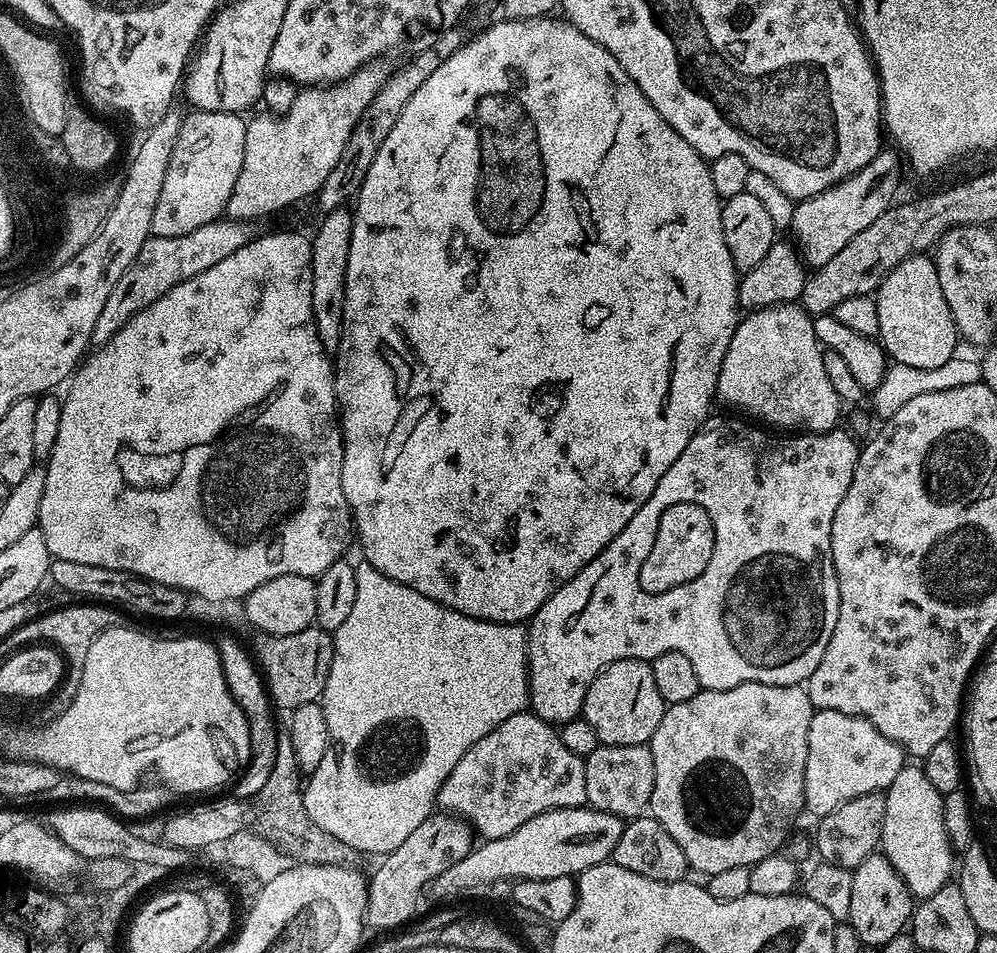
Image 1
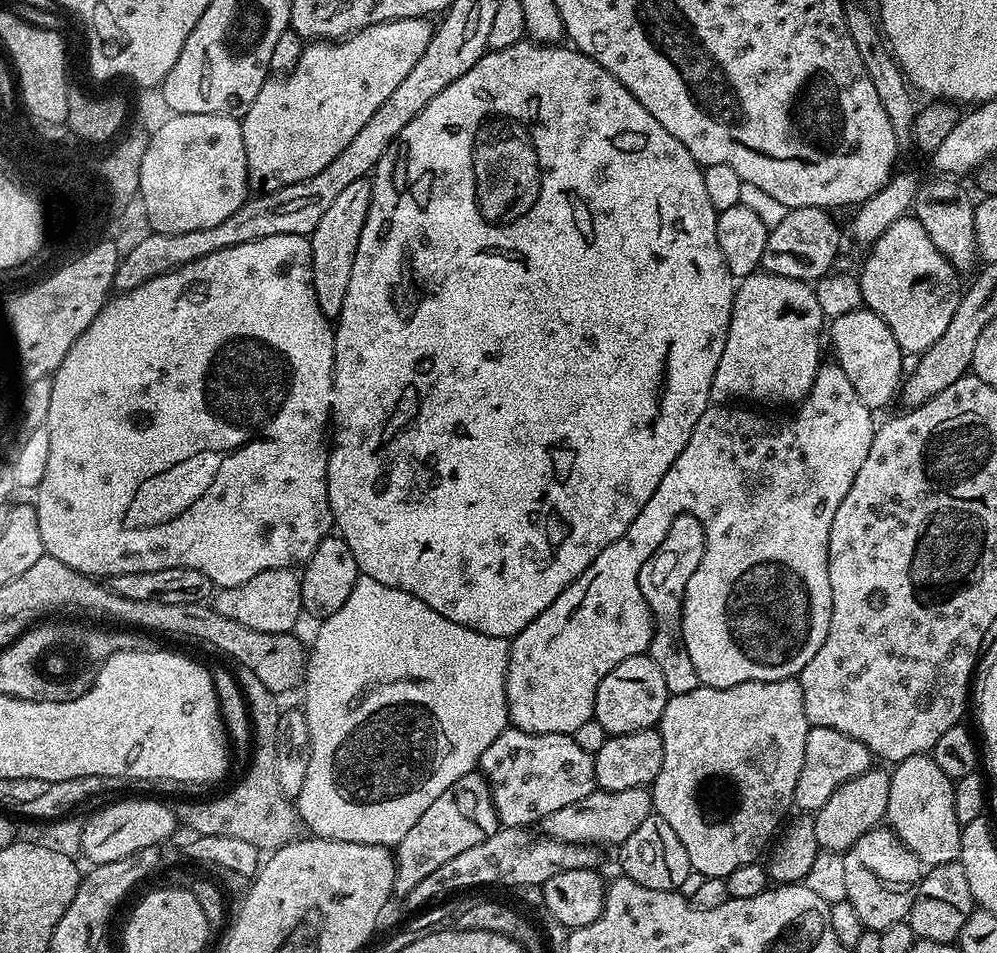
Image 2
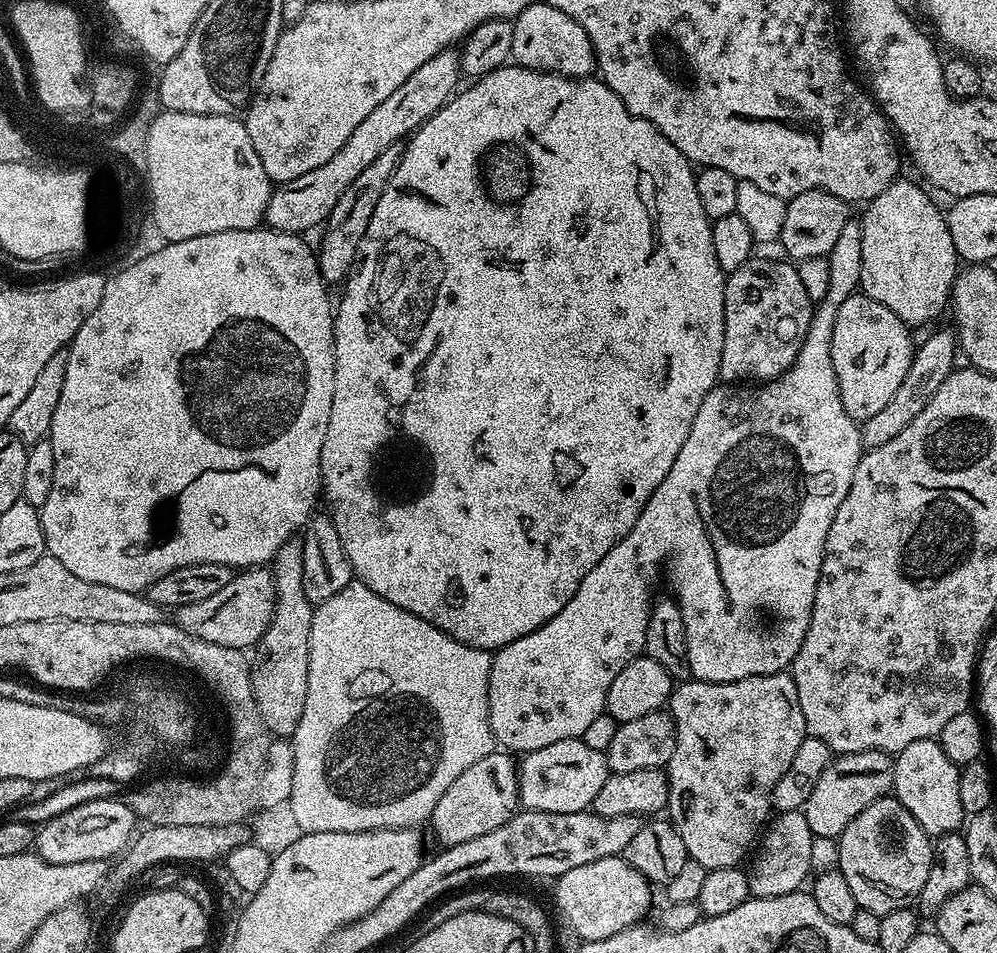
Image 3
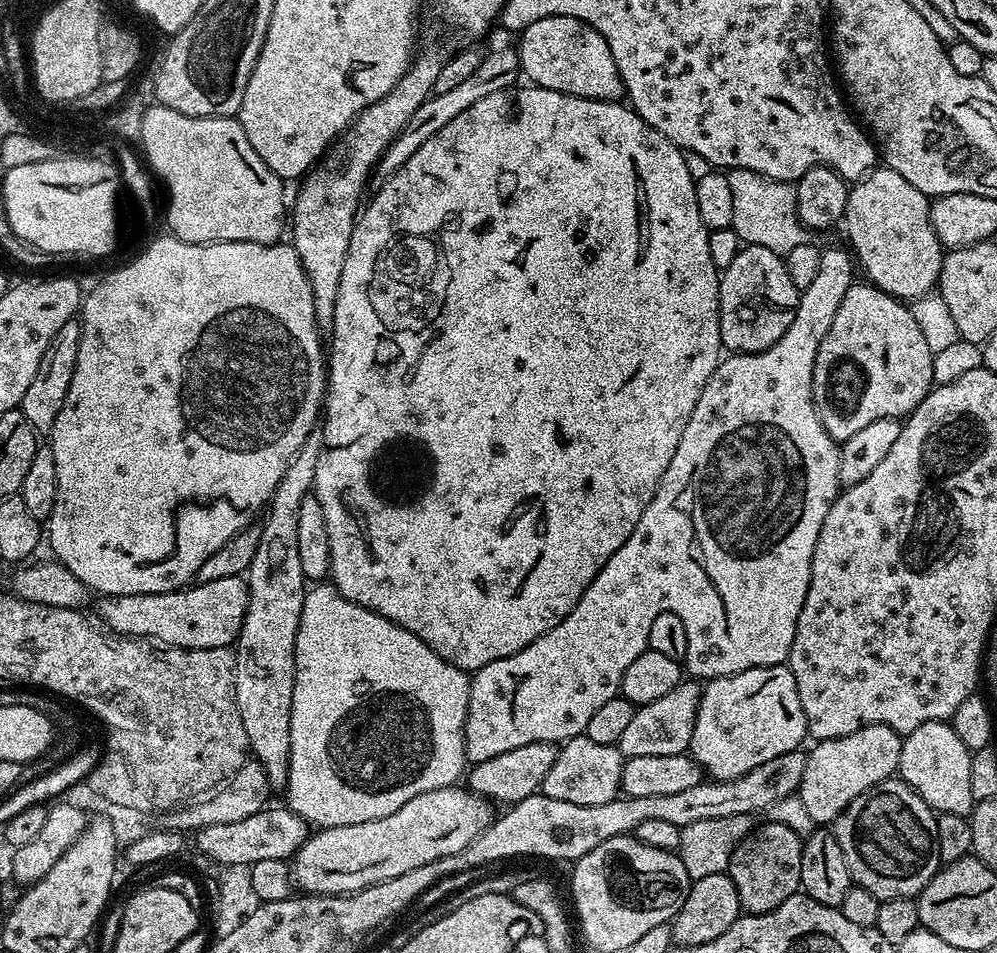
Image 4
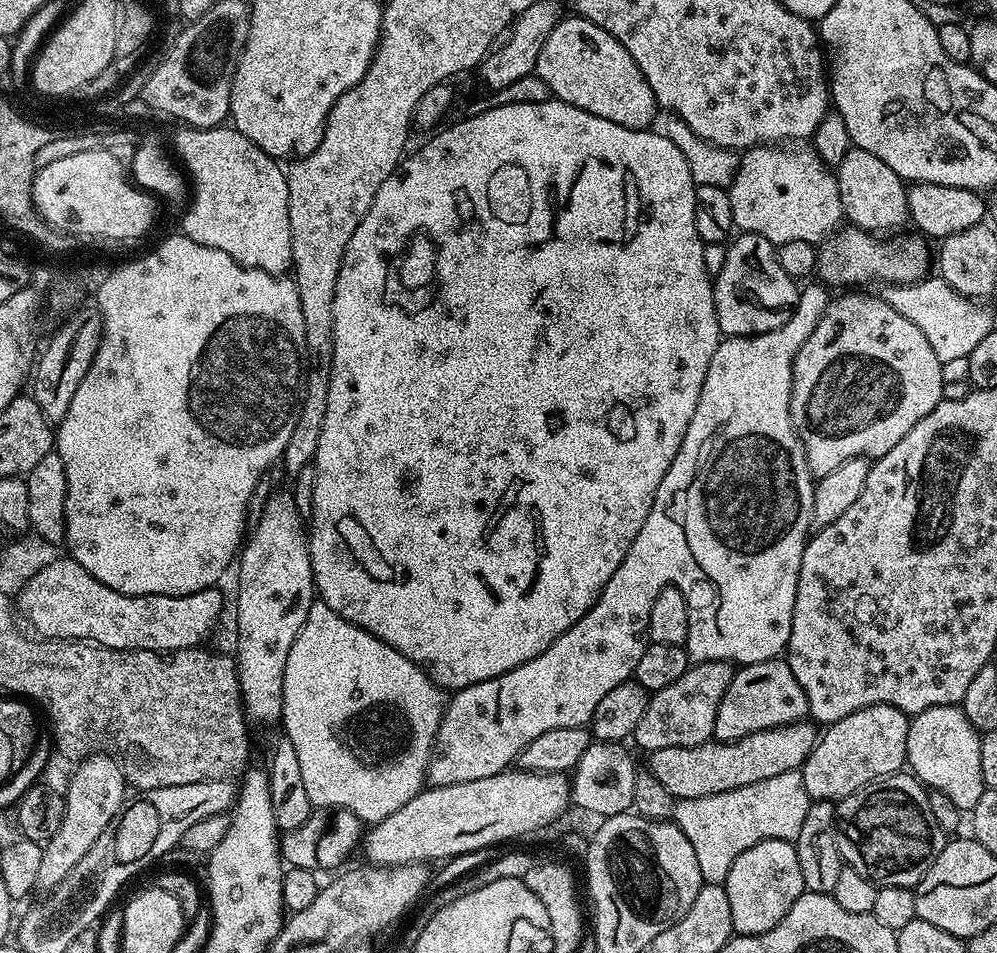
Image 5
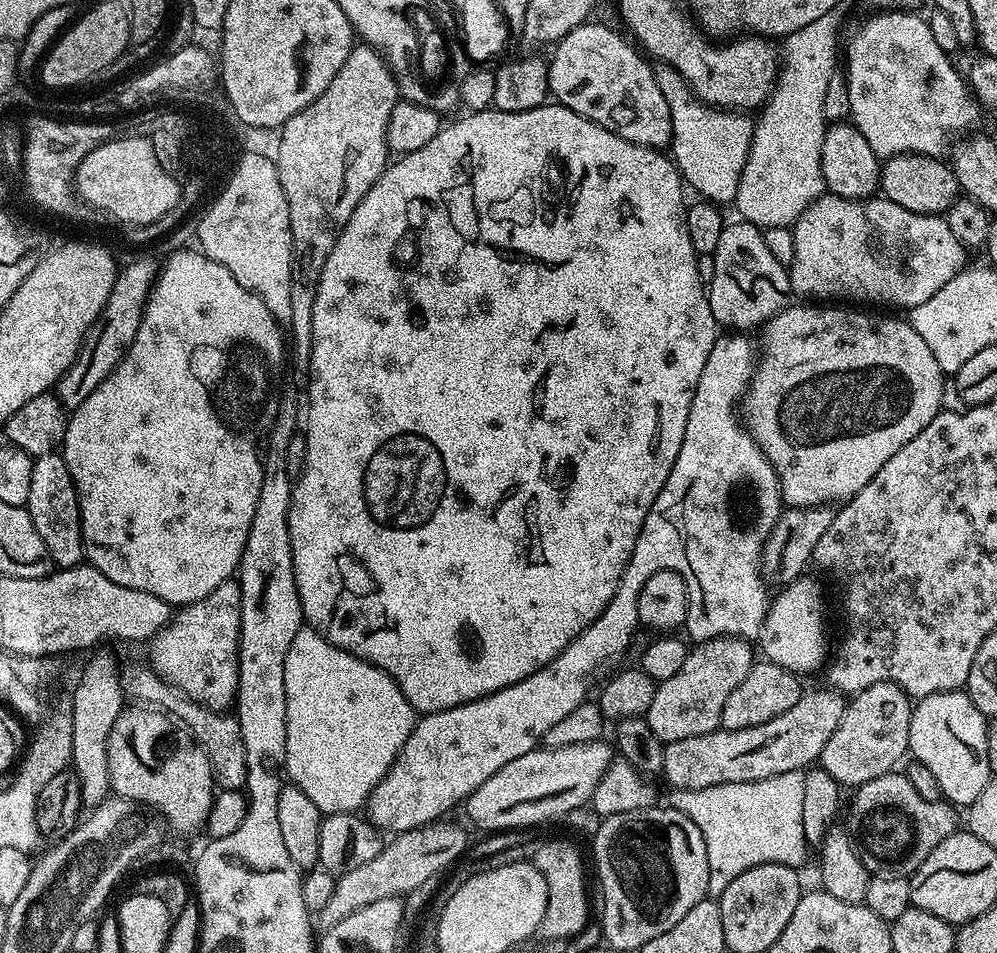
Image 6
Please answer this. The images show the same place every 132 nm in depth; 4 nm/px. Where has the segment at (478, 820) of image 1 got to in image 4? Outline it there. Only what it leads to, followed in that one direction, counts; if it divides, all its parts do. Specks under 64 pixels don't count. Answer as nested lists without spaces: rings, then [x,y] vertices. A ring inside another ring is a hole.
[[[587,734],[576,736],[573,740],[565,740],[559,745],[554,766],[546,774],[542,785],[543,795],[558,798],[562,802],[574,802],[574,806],[602,806],[602,802],[610,802],[621,795],[622,770],[626,757],[620,753],[615,744],[594,742]]]

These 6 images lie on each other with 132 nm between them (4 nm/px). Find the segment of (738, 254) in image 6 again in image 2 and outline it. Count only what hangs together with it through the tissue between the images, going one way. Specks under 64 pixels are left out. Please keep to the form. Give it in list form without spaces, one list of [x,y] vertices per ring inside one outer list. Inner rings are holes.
[[[763,270],[743,277],[732,303],[726,346],[722,358],[718,358],[718,370],[714,370],[711,403],[716,406],[729,402],[747,402],[752,406],[799,405],[810,394],[822,363],[820,331],[823,328],[825,331],[826,318],[818,306],[816,289],[809,281],[782,278]]]

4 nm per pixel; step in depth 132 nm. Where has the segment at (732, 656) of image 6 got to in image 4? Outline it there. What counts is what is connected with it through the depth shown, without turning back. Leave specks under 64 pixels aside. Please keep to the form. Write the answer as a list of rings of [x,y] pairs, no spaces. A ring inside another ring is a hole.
[[[681,679],[674,690],[669,690],[664,697],[655,702],[646,702],[639,705],[630,718],[630,723],[622,734],[618,745],[620,753],[626,758],[655,758],[656,755],[678,754],[685,755],[692,747],[692,735],[694,724],[698,718],[698,706],[700,705],[701,685],[695,679]]]

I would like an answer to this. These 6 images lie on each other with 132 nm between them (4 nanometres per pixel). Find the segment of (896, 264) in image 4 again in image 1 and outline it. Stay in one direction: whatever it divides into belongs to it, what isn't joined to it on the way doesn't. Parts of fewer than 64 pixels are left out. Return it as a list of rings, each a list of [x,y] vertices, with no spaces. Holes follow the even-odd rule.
[[[921,254],[906,258],[876,289],[874,299],[878,306],[879,341],[884,346],[889,361],[902,366],[918,366],[921,370],[930,370],[934,366],[943,366],[950,358],[957,355],[958,333],[956,323],[950,314],[950,306],[946,306],[946,297],[942,294],[942,282],[938,282],[938,270],[935,259],[931,255]]]

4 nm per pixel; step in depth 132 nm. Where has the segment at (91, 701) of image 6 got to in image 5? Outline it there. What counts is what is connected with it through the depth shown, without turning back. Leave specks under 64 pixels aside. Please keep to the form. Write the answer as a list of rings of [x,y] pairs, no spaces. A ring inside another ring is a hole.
[[[100,752],[97,756],[88,756],[84,761],[75,765],[64,797],[64,813],[62,814],[62,826],[58,826],[58,834],[50,838],[42,847],[42,862],[38,866],[38,878],[36,888],[51,890],[82,862],[82,856],[94,842],[98,842],[98,834],[110,826],[110,822],[120,812],[126,803],[126,781],[124,769],[115,755]]]

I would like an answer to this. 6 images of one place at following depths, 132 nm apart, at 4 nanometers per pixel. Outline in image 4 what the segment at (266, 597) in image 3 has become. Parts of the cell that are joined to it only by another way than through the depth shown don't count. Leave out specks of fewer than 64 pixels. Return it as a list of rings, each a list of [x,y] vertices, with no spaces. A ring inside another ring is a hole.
[[[241,577],[218,578],[218,582],[199,582],[174,592],[162,594],[134,594],[133,596],[105,596],[99,601],[100,616],[107,631],[129,638],[155,642],[169,648],[228,648],[235,645],[242,630],[248,609],[248,585]]]

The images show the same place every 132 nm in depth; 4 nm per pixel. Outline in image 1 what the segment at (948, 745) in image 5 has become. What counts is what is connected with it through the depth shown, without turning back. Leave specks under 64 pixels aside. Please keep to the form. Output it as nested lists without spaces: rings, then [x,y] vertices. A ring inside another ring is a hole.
[[[905,766],[884,792],[886,818],[880,835],[882,855],[894,866],[913,897],[942,890],[954,876],[954,849],[946,834],[944,796],[926,778],[923,767]]]

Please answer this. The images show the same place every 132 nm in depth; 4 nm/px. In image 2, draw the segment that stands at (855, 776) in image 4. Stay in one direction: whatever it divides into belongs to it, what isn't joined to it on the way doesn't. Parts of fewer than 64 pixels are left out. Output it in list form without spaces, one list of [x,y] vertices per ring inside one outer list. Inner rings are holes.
[[[873,766],[868,771],[858,774],[858,778],[850,778],[830,798],[826,798],[826,806],[819,808],[814,814],[814,834],[818,837],[818,846],[825,852],[845,853],[862,834],[871,828],[881,827],[888,814],[890,802],[890,775],[883,772],[880,766]]]

